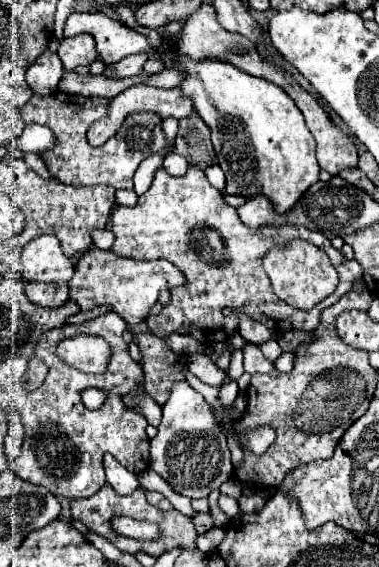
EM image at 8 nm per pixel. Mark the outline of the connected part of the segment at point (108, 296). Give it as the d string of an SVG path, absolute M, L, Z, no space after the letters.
M92 247L76 265L76 273L70 279L70 299L74 299L80 309L92 309L96 305L112 305L112 309L126 319L128 325L138 325L148 315L150 307L158 301L162 289L174 289L186 285L186 277L166 259L140 261L140 259L122 259L112 251L102 251Z

